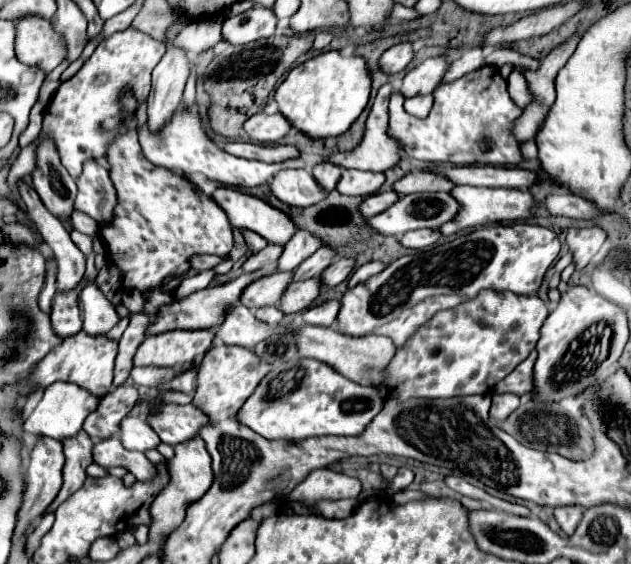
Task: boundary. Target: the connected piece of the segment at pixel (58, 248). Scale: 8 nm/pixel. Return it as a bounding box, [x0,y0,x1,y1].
[17,181,85,291]

